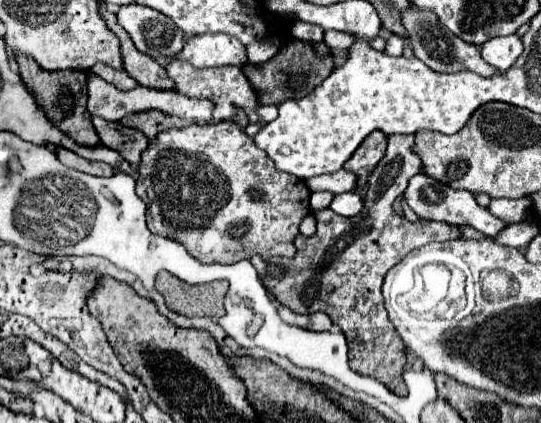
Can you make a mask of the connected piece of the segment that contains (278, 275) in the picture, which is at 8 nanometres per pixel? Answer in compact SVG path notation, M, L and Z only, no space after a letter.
M388 136L388 150L368 178L368 196L364 196L362 216L342 218L336 212L320 210L314 216L318 216L318 228L324 234L320 232L316 238L298 236L296 258L252 258L262 284L282 306L294 310L296 314L328 314L348 338L350 368L362 376L380 380L398 396L408 394L402 380L406 348L386 316L380 290L384 274L414 248L434 240L444 242L462 236L458 226L444 222L428 224L424 220L408 222L394 212L392 200L396 200L396 196L406 190L408 180L422 170L420 158L410 150L412 144L414 136Z

